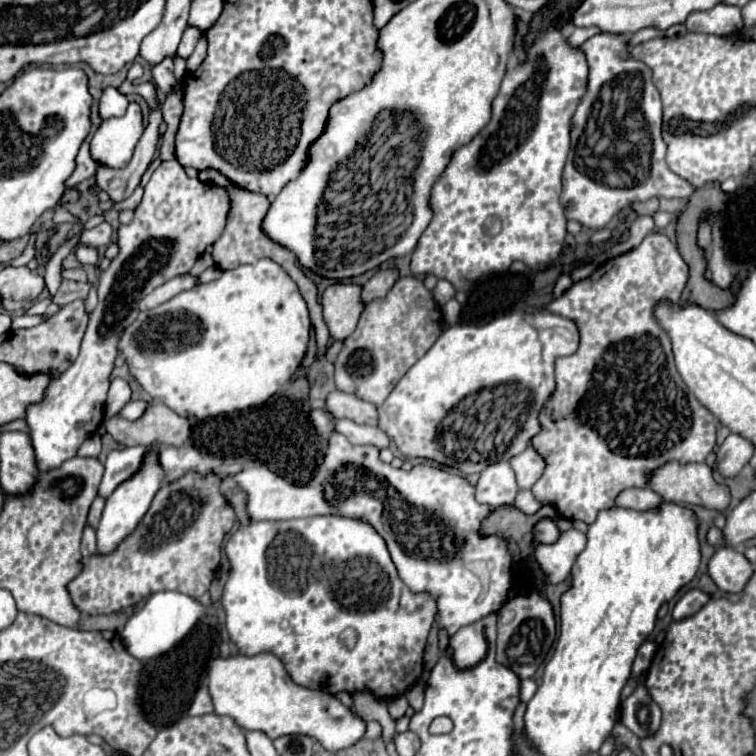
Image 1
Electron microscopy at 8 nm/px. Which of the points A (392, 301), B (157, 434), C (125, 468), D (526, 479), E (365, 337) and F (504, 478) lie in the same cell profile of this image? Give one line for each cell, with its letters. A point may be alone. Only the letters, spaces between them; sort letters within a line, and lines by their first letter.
A E
B
C
D
F

